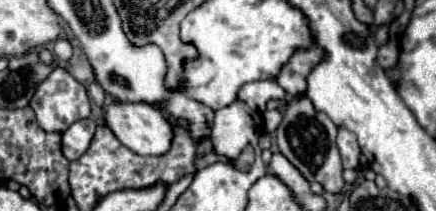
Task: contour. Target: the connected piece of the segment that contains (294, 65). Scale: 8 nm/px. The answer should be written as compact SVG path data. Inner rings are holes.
M300 48L290 56L290 60L280 68L280 74L276 76L276 82L292 96L300 96L306 90L306 76L312 70L316 62L322 58L322 50L312 48Z

